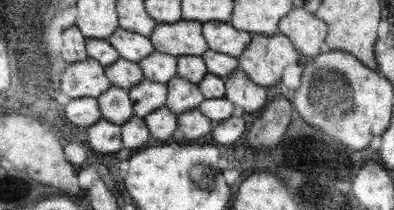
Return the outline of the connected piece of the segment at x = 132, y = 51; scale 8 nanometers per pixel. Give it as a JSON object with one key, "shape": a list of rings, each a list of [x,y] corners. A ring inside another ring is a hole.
{"shape":[[[122,26],[105,40],[117,50],[121,58],[133,63],[147,58],[154,51],[150,37],[124,29]]]}

